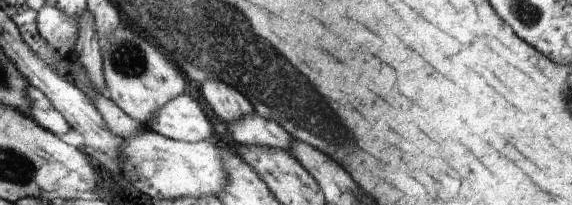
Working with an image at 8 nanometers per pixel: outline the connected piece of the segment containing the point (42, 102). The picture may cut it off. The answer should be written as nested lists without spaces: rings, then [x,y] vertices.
[[[34,85],[26,90],[31,106],[29,115],[42,127],[53,133],[64,134],[71,126],[64,120],[63,114],[51,103],[51,100]]]

